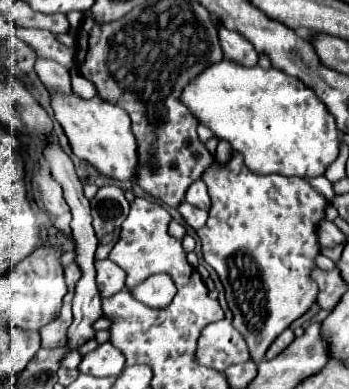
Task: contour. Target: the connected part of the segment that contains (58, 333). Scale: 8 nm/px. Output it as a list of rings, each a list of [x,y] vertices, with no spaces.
[[[63,305],[59,317],[55,323],[49,323],[45,329],[41,329],[41,345],[43,347],[63,347],[65,345],[65,337],[67,337],[67,329],[73,323],[71,317],[71,307]]]

